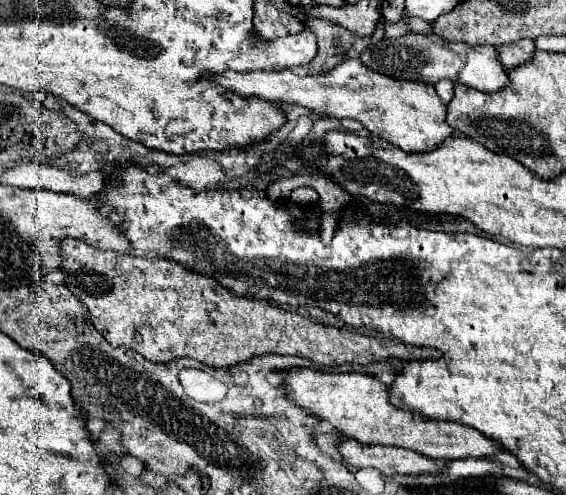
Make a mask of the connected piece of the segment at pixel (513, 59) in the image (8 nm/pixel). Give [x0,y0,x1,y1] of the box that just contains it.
[496,40,534,70]

